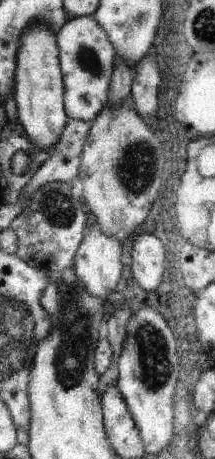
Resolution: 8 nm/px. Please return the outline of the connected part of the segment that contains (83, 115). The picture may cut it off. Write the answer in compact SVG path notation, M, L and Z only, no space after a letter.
M93 17L68 20L55 35L64 84L65 112L71 119L91 122L109 100L115 49Z

